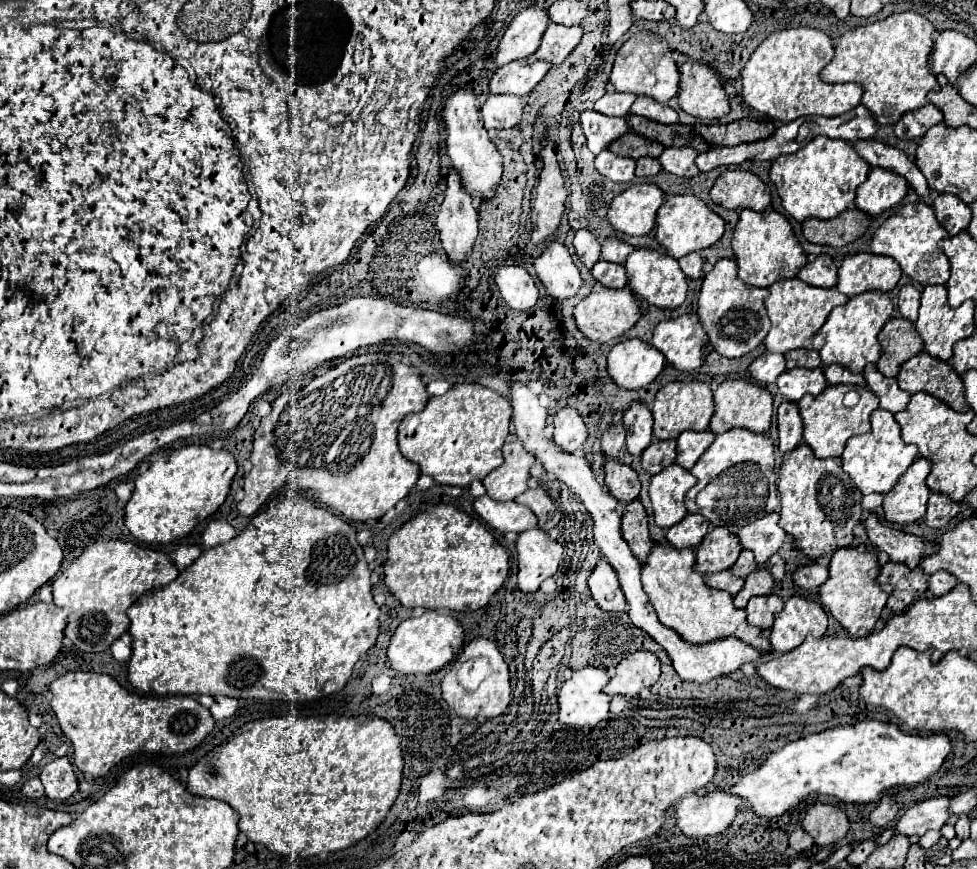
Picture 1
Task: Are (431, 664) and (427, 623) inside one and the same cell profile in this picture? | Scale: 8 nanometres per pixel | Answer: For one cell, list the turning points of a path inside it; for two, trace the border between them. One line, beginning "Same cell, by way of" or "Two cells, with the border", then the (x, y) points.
Same cell, by way of (436, 644)

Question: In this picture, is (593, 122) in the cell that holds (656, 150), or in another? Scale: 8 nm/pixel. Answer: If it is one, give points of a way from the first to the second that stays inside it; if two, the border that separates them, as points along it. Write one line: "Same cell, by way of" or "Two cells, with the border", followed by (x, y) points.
Two cells, with the border (609, 149), (610, 144), (612, 142), (619, 140), (620, 138), (622, 138), (622, 136), (624, 136), (624, 134), (627, 134), (629, 131), (631, 131)

